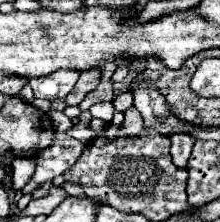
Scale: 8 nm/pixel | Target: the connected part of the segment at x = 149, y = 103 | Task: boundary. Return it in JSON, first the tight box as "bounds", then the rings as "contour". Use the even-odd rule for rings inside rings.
{"bounds":[134,90,196,136],"contour":[[[136,90],[134,92],[134,106],[144,118],[144,128],[156,132],[158,136],[172,136],[172,134],[190,134],[196,130],[194,124],[182,122],[170,114],[166,108],[166,100],[158,90]]]}

